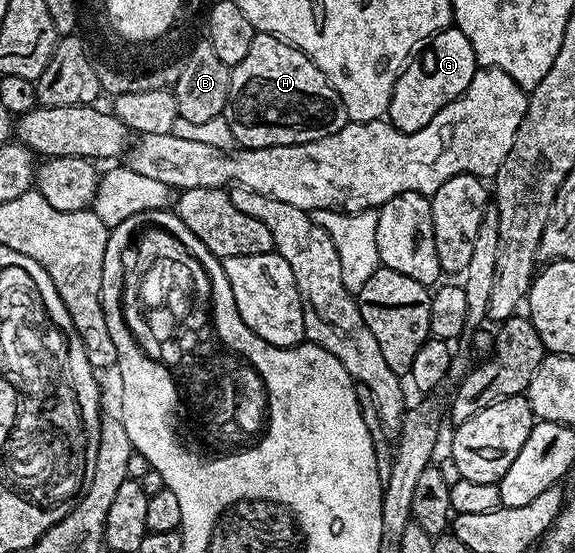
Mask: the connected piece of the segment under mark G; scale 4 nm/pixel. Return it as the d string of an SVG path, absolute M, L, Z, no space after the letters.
M449 27L433 33L425 44L419 46L414 59L409 60L394 83L394 95L390 95L390 107L386 114L388 124L400 133L413 133L426 127L426 123L430 123L442 107L464 94L476 72L478 66L474 47L470 47L470 39L466 39L460 29Z

